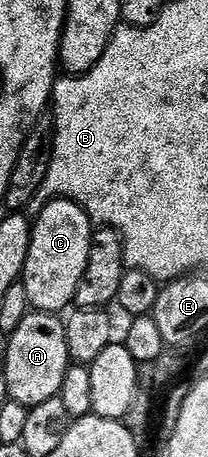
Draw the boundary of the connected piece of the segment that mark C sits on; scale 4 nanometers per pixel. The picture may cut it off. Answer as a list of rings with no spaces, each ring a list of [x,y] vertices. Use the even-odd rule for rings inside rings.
[[[62,198],[51,201],[36,213],[32,229],[33,237],[23,273],[26,298],[38,312],[64,313],[64,308],[74,303],[76,292],[85,279],[95,225],[80,204]]]

